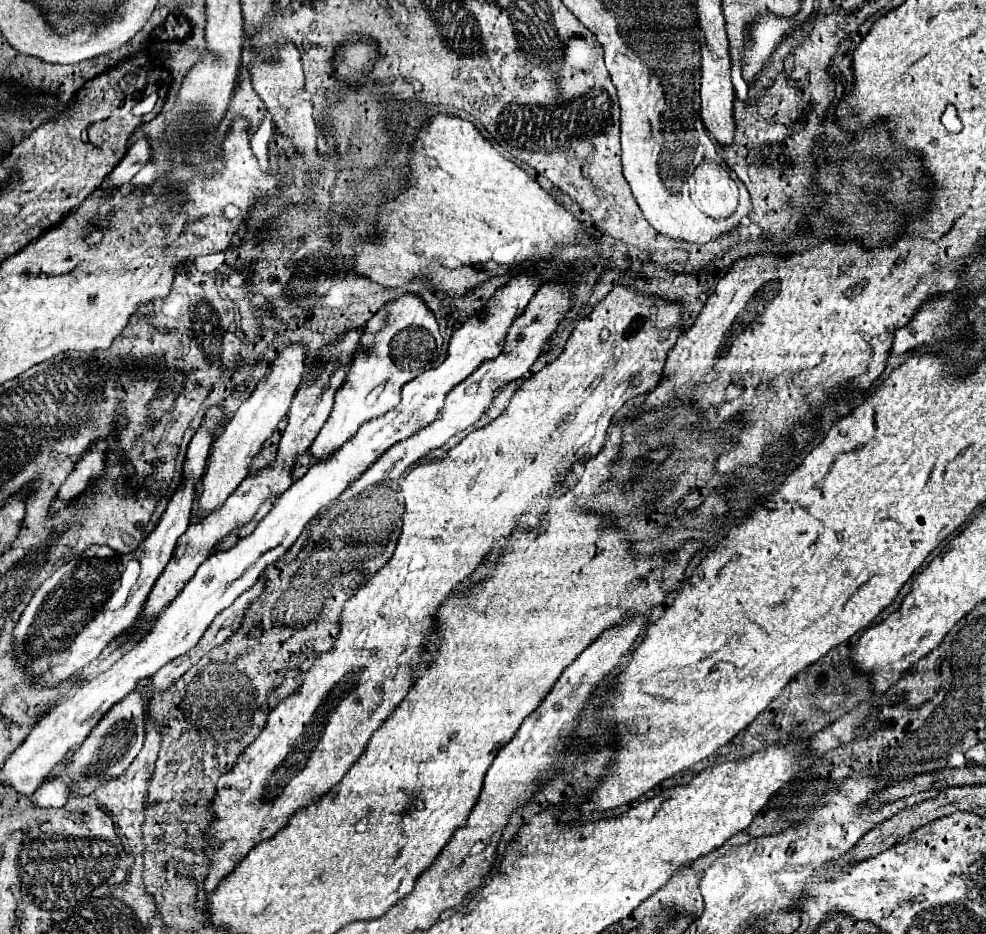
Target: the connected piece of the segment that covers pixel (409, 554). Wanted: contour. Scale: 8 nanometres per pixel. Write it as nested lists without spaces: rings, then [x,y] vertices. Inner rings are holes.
[[[615,287],[603,301],[599,301],[595,305],[595,309],[577,323],[577,327],[573,329],[563,353],[559,355],[559,359],[551,365],[547,365],[545,369],[541,369],[539,373],[535,373],[531,379],[527,379],[519,391],[511,397],[511,403],[507,407],[505,413],[501,413],[493,423],[489,423],[487,427],[483,429],[477,429],[473,433],[469,433],[457,447],[449,449],[445,457],[441,459],[433,459],[433,461],[425,461],[425,463],[419,463],[415,465],[407,475],[405,479],[401,481],[401,491],[403,491],[403,497],[405,497],[405,515],[403,515],[403,527],[401,527],[401,537],[397,541],[397,549],[393,553],[393,557],[387,561],[387,565],[383,569],[379,569],[343,607],[341,611],[341,621],[339,621],[339,635],[333,643],[333,647],[325,653],[319,653],[313,661],[313,665],[309,667],[309,671],[303,675],[303,681],[301,685],[289,695],[285,697],[271,713],[269,713],[269,719],[267,719],[267,725],[265,729],[261,731],[261,735],[243,751],[243,755],[239,757],[237,765],[233,767],[233,771],[229,771],[227,775],[223,775],[219,781],[217,781],[217,795],[215,795],[215,801],[211,805],[211,809],[215,811],[217,815],[217,821],[213,823],[213,827],[209,829],[209,835],[207,835],[207,855],[211,857],[213,865],[211,865],[211,871],[207,875],[207,881],[205,881],[205,889],[211,893],[217,889],[217,885],[247,857],[247,853],[261,841],[265,839],[271,839],[281,827],[285,827],[285,823],[289,821],[289,817],[309,805],[311,801],[315,801],[317,797],[321,797],[323,793],[327,793],[327,789],[331,789],[333,785],[337,785],[337,781],[341,781],[341,777],[349,771],[349,767],[359,759],[361,751],[365,749],[369,737],[373,735],[373,731],[377,729],[377,725],[381,725],[389,715],[391,711],[403,701],[405,693],[409,691],[411,683],[413,683],[413,677],[419,675],[425,667],[427,667],[427,661],[429,661],[429,655],[423,653],[423,643],[427,641],[429,637],[429,629],[433,627],[433,615],[439,607],[439,603],[449,597],[449,593],[455,591],[457,583],[463,581],[467,575],[473,573],[473,569],[485,559],[485,555],[497,547],[497,543],[501,545],[501,541],[513,531],[513,527],[521,527],[521,529],[529,529],[533,527],[545,513],[545,509],[549,507],[551,503],[551,497],[553,493],[559,489],[559,483],[563,483],[567,471],[583,461],[583,455],[593,455],[593,453],[599,453],[601,451],[601,445],[605,443],[605,435],[607,435],[607,427],[611,423],[611,417],[619,411],[619,407],[623,407],[623,403],[627,403],[629,399],[637,397],[637,395],[643,395],[643,393],[649,393],[651,389],[655,389],[655,385],[659,383],[659,377],[661,377],[661,369],[665,365],[665,357],[669,353],[669,349],[675,345],[677,337],[681,335],[681,319],[679,319],[679,305],[673,305],[673,303],[667,303],[663,299],[655,299],[655,297],[643,297],[643,295],[637,295],[633,287]]]

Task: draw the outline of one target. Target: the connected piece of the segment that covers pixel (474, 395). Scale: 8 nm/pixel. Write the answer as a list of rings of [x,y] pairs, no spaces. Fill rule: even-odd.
[[[549,283],[549,285],[543,285],[543,287],[539,287],[539,291],[533,295],[533,299],[529,301],[529,305],[525,307],[525,311],[513,321],[513,325],[509,327],[509,333],[507,333],[507,337],[505,337],[505,345],[503,345],[503,351],[495,357],[495,359],[489,359],[489,361],[485,361],[475,373],[471,373],[465,381],[461,381],[455,389],[451,389],[451,393],[447,395],[447,399],[445,399],[445,407],[439,411],[439,415],[437,415],[437,419],[435,421],[431,421],[429,425],[425,425],[423,429],[419,429],[417,433],[413,433],[411,437],[407,437],[405,441],[399,441],[397,445],[393,445],[391,449],[387,449],[371,467],[369,467],[369,471],[365,473],[365,477],[359,477],[355,483],[353,483],[353,489],[349,489],[349,493],[343,493],[341,497],[339,497],[339,501],[343,501],[343,499],[351,499],[351,497],[355,497],[355,495],[359,495],[359,493],[363,493],[369,485],[373,485],[373,483],[377,483],[377,481],[381,481],[381,479],[399,479],[399,475],[405,471],[405,469],[409,469],[417,459],[421,459],[423,455],[427,455],[431,449],[435,449],[435,447],[441,447],[451,435],[455,435],[455,433],[459,433],[459,431],[463,431],[463,429],[467,429],[467,427],[471,427],[479,417],[481,417],[481,413],[489,407],[489,403],[493,401],[493,397],[495,397],[495,393],[503,387],[503,385],[507,385],[507,383],[511,383],[511,381],[515,381],[515,379],[519,379],[519,377],[523,377],[527,371],[529,371],[529,367],[535,363],[535,359],[539,357],[539,351],[541,351],[541,345],[549,339],[549,335],[555,331],[555,327],[561,323],[561,319],[565,317],[565,313],[569,311],[569,305],[571,305],[571,295],[569,295],[569,289],[565,287],[565,285],[553,285],[553,283]]]

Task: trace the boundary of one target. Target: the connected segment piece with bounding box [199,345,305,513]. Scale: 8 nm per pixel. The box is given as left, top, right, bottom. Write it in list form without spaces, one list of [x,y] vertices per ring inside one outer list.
[[[289,345],[277,361],[271,365],[271,371],[265,379],[255,387],[251,397],[241,403],[231,423],[225,431],[215,439],[213,453],[209,457],[209,467],[203,477],[203,491],[199,497],[199,511],[211,513],[217,505],[223,505],[225,499],[237,489],[237,485],[247,477],[247,467],[251,465],[251,457],[261,449],[261,445],[273,435],[277,423],[287,415],[291,399],[303,377],[303,361],[305,361],[305,345]]]

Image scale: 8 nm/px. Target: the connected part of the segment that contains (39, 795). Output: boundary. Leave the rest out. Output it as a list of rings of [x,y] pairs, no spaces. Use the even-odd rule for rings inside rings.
[[[129,693],[125,699],[121,699],[117,705],[113,705],[113,709],[109,709],[109,713],[101,719],[101,723],[93,729],[93,733],[89,733],[89,737],[81,743],[81,747],[73,755],[69,769],[63,773],[63,777],[37,789],[37,793],[33,795],[35,805],[61,807],[63,793],[65,793],[63,783],[67,783],[69,779],[77,781],[81,787],[81,793],[87,795],[95,787],[99,787],[99,781],[121,775],[129,767],[129,763],[137,757],[137,753],[141,751],[143,739],[145,739],[145,701],[137,693]]]

